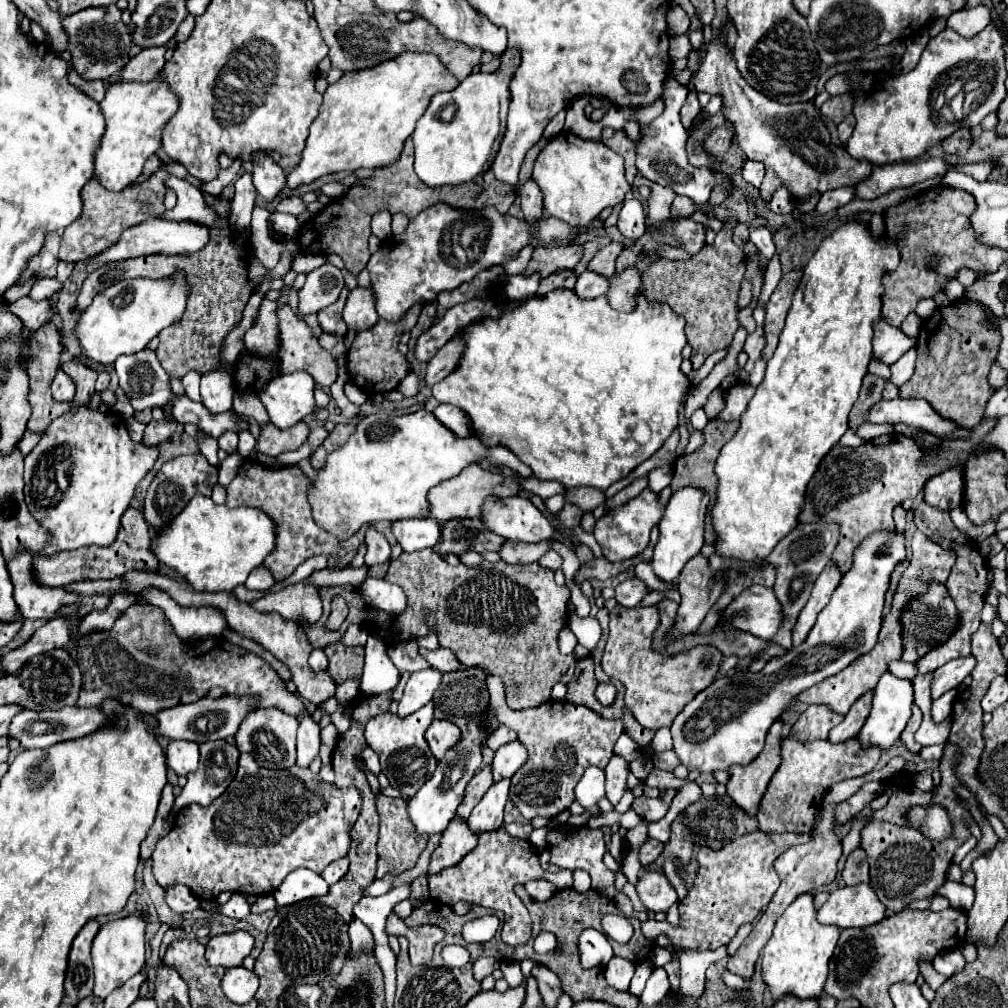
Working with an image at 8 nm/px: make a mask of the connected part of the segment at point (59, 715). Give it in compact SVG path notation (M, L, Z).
M68 707L68 709L58 709L58 711L30 711L22 709L16 713L8 727L8 737L18 739L22 749L46 749L54 743L68 741L68 739L78 739L84 735L94 733L98 727L106 723L106 717L98 709L84 709L84 707Z

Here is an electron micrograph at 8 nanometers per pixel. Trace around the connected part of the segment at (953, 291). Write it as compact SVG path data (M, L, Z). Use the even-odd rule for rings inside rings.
M948 279L946 287L944 287L944 293L948 295L950 301L956 301L958 297L964 295L964 285L962 285L958 279Z

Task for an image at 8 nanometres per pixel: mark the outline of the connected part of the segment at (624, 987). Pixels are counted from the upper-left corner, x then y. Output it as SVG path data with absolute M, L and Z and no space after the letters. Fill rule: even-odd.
M612 957L610 963L604 967L604 975L610 987L618 991L628 991L630 979L634 975L634 963L622 957Z

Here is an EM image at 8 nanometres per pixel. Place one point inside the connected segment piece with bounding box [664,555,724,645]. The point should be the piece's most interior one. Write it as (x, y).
(694, 582)

